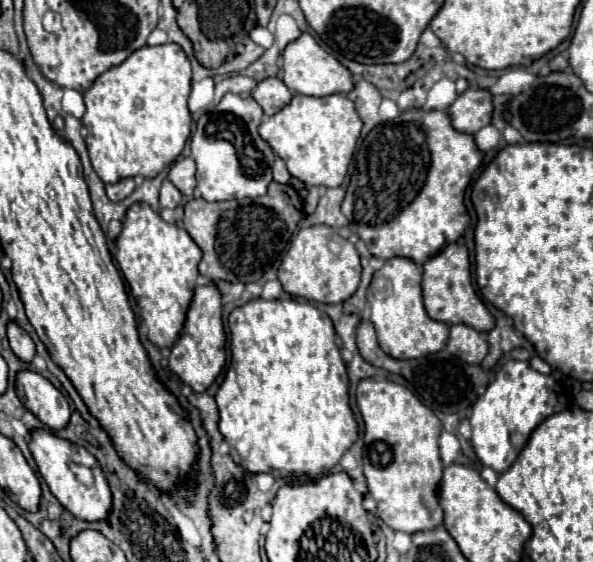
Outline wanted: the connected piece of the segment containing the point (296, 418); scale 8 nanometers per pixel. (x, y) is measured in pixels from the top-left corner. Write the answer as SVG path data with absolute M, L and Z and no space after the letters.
M254 298L230 314L230 366L216 394L220 432L230 444L234 462L250 472L268 472L274 478L328 474L358 438L358 422L348 400L348 372L336 344L334 324L311 302L284 298Z

